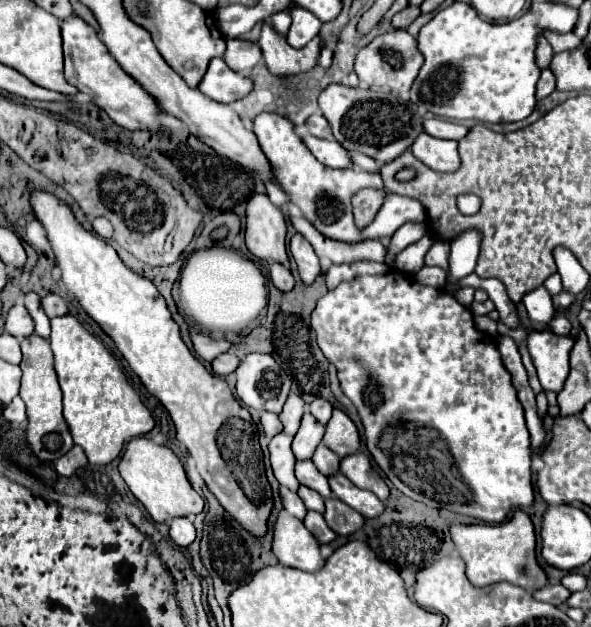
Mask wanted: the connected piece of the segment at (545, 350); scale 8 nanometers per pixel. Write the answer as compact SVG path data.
M541 330L529 334L527 344L543 390L561 392L569 374L569 352L575 340L571 336L557 336L551 330Z

